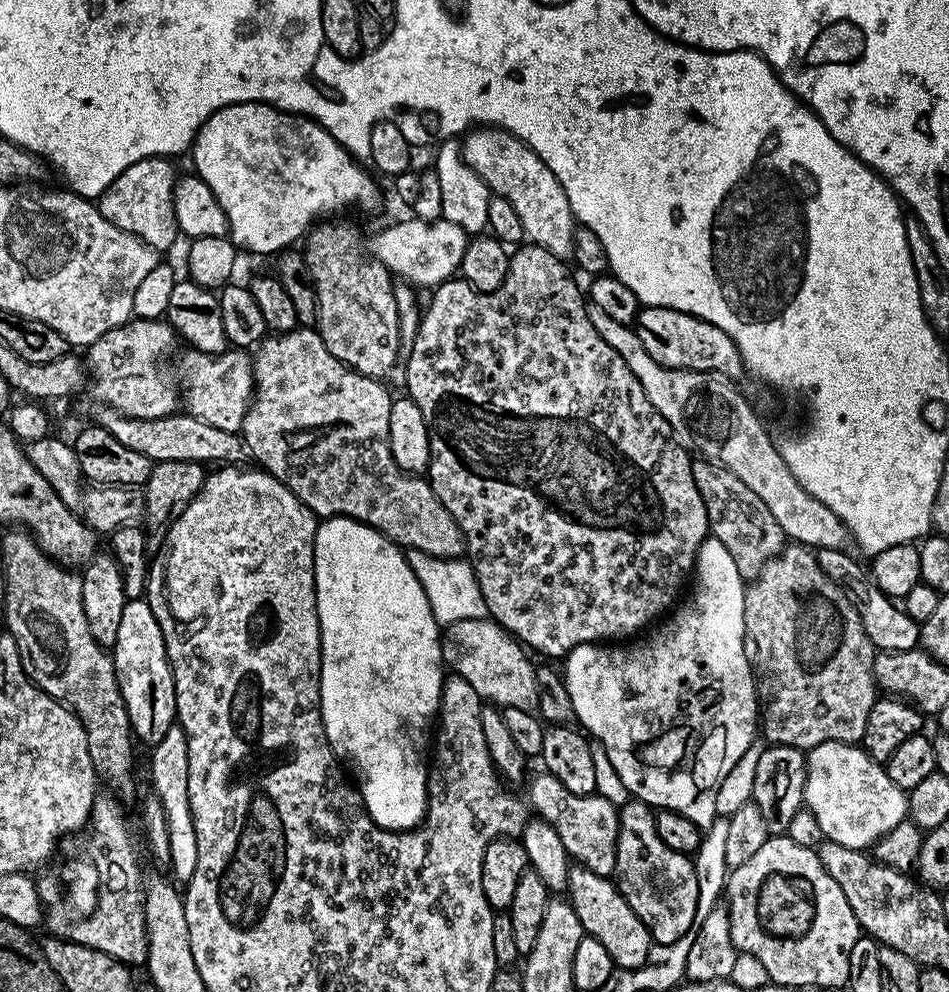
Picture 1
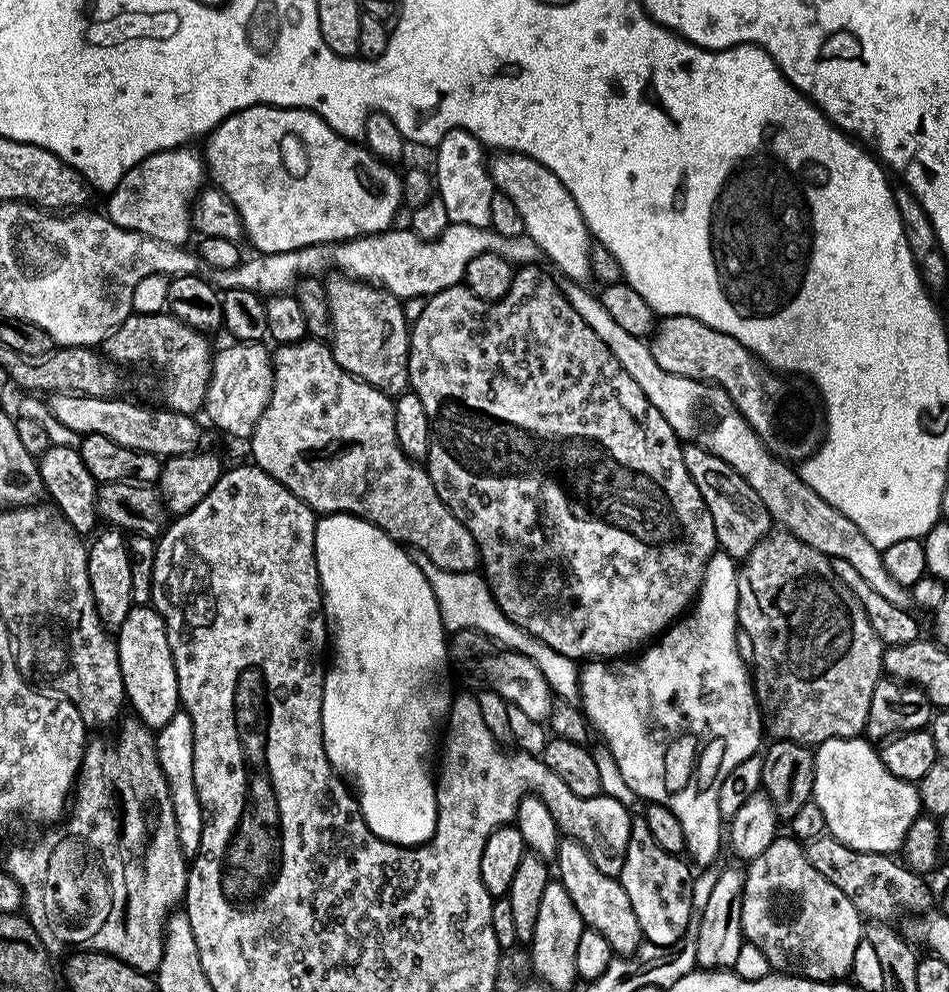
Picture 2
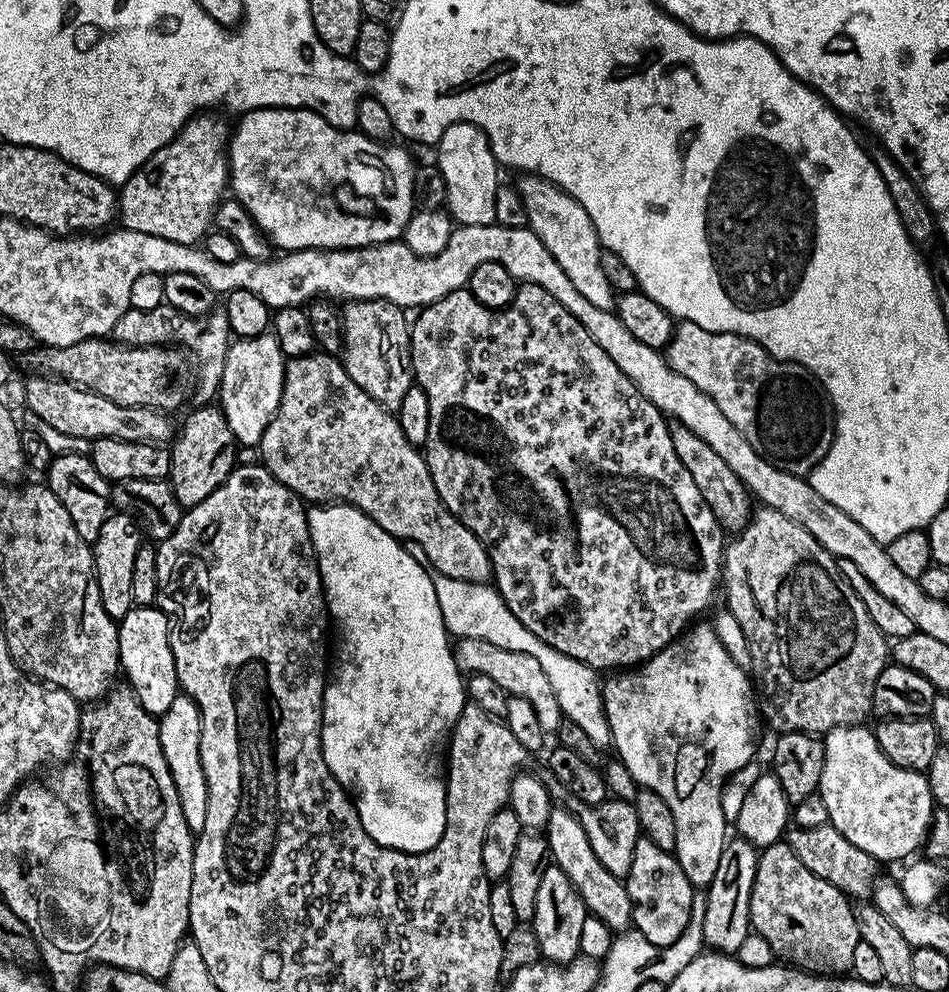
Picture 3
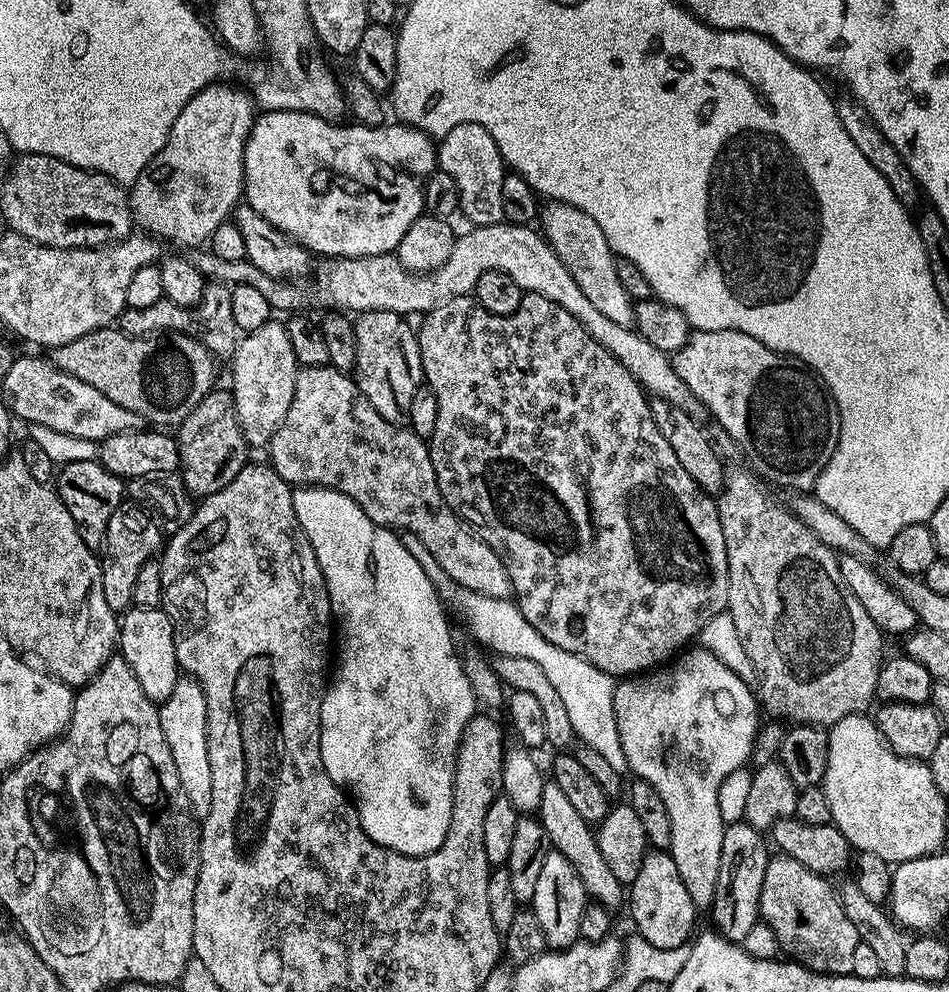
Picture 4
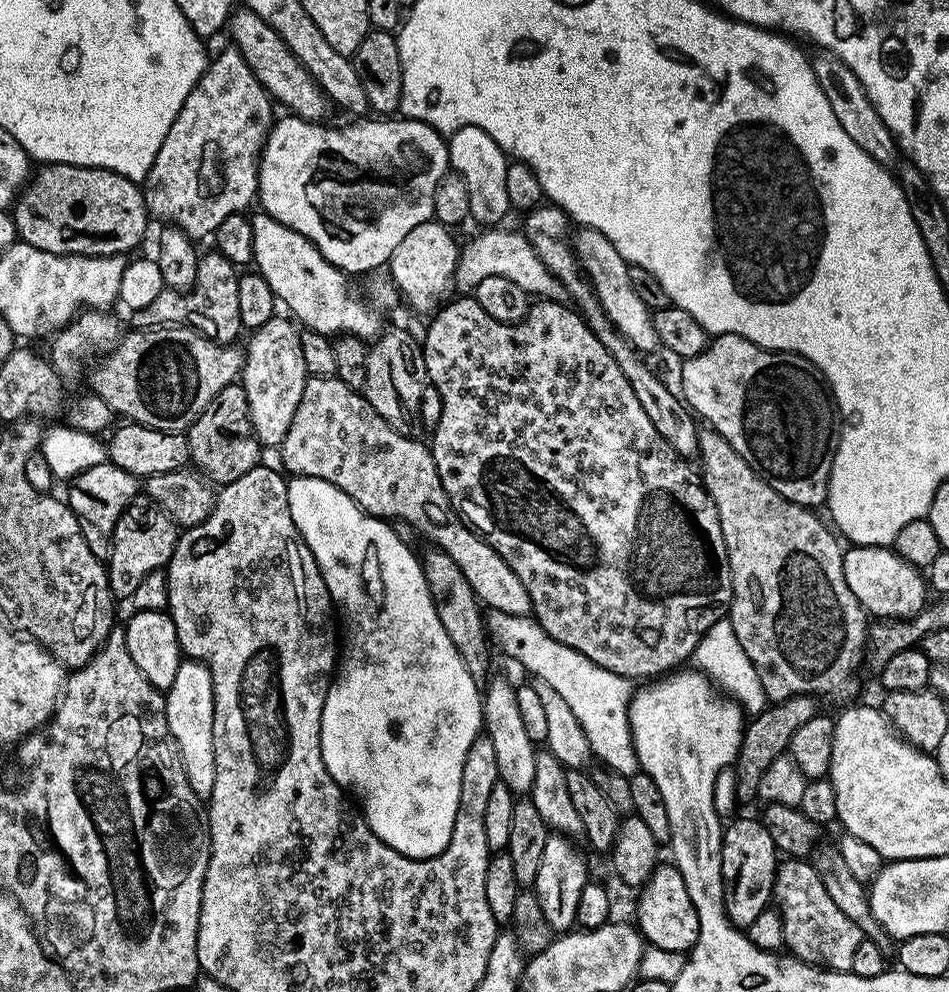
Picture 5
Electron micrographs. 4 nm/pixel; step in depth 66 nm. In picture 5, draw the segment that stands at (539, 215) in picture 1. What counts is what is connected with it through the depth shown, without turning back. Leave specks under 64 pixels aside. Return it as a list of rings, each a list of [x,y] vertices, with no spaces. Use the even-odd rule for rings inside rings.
[[[581,227],[579,231],[580,233],[577,236],[575,233],[574,236],[576,257],[580,259],[580,266],[592,284],[592,290],[608,316],[608,321],[630,341],[637,352],[649,354],[648,352],[654,351],[655,348],[659,349],[661,342],[654,330],[652,312],[642,302],[642,298],[638,298],[634,286],[630,286],[628,261],[622,258],[622,254],[618,254],[618,250],[614,250],[610,238],[606,238],[598,230]]]

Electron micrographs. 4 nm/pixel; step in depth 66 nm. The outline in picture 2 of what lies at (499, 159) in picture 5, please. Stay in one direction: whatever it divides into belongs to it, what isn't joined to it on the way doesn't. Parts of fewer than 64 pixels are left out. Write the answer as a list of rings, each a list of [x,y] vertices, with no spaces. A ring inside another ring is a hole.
[[[455,128],[447,132],[440,144],[435,145],[434,152],[436,152],[434,188],[442,206],[446,206],[449,221],[454,224],[488,228],[490,225],[490,198],[494,191],[494,185],[489,165],[486,163],[486,156],[484,160],[485,145],[481,144],[480,139],[474,134],[470,134],[465,128]]]

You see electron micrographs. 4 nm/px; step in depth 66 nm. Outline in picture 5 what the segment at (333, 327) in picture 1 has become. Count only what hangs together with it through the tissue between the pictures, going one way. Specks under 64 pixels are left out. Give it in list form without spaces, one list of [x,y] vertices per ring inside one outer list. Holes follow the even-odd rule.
[[[392,328],[381,331],[369,347],[366,358],[366,386],[362,395],[386,418],[386,422],[398,434],[415,437],[421,431],[420,407],[422,394],[430,387],[428,371],[424,361],[423,347],[404,328]]]

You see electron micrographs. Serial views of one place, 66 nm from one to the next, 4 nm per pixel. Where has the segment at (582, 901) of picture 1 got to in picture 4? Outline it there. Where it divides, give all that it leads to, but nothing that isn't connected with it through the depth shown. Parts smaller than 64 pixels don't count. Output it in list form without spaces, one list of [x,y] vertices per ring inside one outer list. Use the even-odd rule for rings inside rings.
[[[545,783],[538,819],[546,830],[549,845],[564,855],[570,866],[574,866],[574,870],[578,870],[578,878],[582,878],[582,886],[595,903],[603,904],[609,910],[616,910],[623,900],[625,903],[625,885],[620,884],[618,878],[614,878],[610,866],[606,866],[606,858],[602,858],[602,850],[598,850],[596,845],[593,825],[588,824],[586,818],[582,818],[582,814],[578,814],[578,809],[566,799],[566,793],[557,784]]]

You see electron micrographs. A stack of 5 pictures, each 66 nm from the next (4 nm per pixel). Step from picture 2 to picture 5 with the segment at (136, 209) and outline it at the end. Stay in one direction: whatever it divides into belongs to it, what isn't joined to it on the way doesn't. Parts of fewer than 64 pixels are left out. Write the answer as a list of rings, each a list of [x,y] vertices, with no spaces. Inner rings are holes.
[[[228,46],[225,52],[220,52],[205,68],[200,75],[200,80],[194,86],[194,90],[190,90],[190,94],[186,98],[186,102],[182,102],[182,110],[178,110],[178,114],[174,118],[174,126],[170,126],[170,130],[166,134],[166,142],[162,142],[162,150],[158,150],[158,154],[154,158],[154,166],[150,166],[147,176],[142,181],[144,194],[144,204],[148,208],[149,217],[156,216],[160,222],[167,222],[169,225],[181,228],[187,236],[199,238],[199,236],[211,237],[218,230],[218,226],[222,226],[225,218],[230,218],[230,214],[235,212],[244,212],[247,204],[257,199],[258,193],[258,174],[260,173],[260,150],[263,148],[268,132],[274,123],[274,115],[272,116],[272,108],[274,109],[274,101],[269,96],[268,91],[258,82],[258,78],[254,78],[254,74],[250,70],[250,66],[246,64],[246,58],[242,56],[235,46]]]

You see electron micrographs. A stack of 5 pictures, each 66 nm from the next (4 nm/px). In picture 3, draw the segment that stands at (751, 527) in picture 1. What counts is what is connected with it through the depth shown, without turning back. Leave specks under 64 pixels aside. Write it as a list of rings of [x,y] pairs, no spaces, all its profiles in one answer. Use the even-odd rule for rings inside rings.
[[[672,420],[668,425],[670,430],[670,442],[674,442],[674,450],[678,458],[682,458],[682,466],[694,478],[698,485],[698,491],[702,493],[702,498],[706,498],[706,506],[714,510],[714,518],[718,518],[720,527],[728,534],[739,534],[740,531],[748,525],[754,511],[754,500],[748,491],[748,487],[726,466],[726,461],[719,454],[714,454],[710,450],[710,442],[702,442],[694,430],[689,430],[682,426],[682,422]]]

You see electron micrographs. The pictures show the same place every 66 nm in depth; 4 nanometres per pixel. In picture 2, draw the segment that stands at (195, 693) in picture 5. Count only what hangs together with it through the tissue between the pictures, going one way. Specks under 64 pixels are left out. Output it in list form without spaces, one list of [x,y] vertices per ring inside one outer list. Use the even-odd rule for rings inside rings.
[[[178,710],[166,726],[162,726],[155,733],[156,753],[158,762],[162,766],[162,774],[170,790],[170,802],[174,808],[174,822],[178,826],[178,842],[185,857],[195,857],[202,842],[202,802],[198,798],[198,790],[194,786],[194,726],[190,722],[190,714]]]

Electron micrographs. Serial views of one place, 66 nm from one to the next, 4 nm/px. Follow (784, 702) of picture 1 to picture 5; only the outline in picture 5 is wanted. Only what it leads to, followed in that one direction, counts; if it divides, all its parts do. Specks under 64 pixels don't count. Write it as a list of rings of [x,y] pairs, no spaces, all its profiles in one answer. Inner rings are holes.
[[[711,430],[700,432],[699,460],[702,483],[718,510],[732,571],[730,619],[734,634],[758,672],[767,699],[772,702],[795,696],[850,699],[856,692],[855,668],[859,669],[864,659],[864,641],[868,638],[870,620],[858,598],[850,594],[850,586],[846,586],[842,574],[844,548],[837,533],[827,523],[824,525],[813,509],[782,498],[778,490],[771,488],[763,476],[736,453],[722,434]]]

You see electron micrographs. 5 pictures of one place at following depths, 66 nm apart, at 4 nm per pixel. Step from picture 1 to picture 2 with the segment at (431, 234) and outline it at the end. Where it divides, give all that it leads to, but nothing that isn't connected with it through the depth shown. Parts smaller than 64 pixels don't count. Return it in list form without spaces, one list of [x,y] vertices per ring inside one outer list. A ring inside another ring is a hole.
[[[449,223],[448,229],[438,238],[423,240],[407,227],[393,227],[373,236],[358,236],[355,240],[341,240],[334,244],[311,244],[289,252],[265,252],[241,259],[230,270],[215,270],[211,283],[220,290],[250,290],[262,298],[287,293],[295,289],[296,276],[320,278],[327,268],[366,284],[379,286],[395,296],[427,298],[435,292],[455,288],[470,266],[470,258],[483,252],[493,252],[506,258],[514,266],[532,266],[541,259],[540,247],[530,237],[506,238],[488,228]]]

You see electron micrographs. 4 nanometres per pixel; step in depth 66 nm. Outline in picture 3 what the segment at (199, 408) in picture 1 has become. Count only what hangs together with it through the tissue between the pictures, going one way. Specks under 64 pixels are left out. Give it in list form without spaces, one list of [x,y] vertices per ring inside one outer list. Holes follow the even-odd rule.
[[[250,336],[231,341],[218,393],[218,407],[234,434],[237,445],[255,449],[266,426],[274,418],[284,389],[286,357],[275,336]]]

